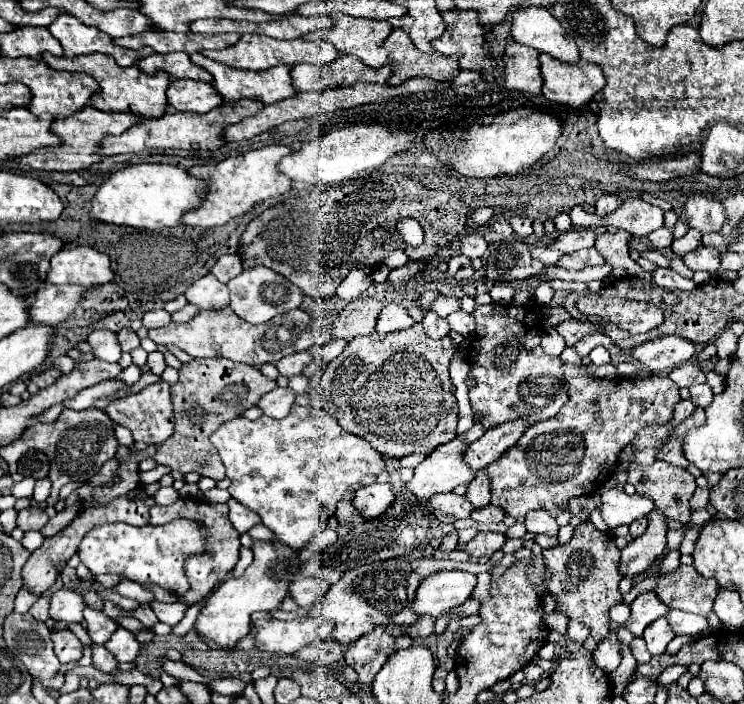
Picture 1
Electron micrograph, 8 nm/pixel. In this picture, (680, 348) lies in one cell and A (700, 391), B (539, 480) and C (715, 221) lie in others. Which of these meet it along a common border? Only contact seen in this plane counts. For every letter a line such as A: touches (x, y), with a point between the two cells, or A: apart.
A: apart
B: touches (658, 373)
C: apart

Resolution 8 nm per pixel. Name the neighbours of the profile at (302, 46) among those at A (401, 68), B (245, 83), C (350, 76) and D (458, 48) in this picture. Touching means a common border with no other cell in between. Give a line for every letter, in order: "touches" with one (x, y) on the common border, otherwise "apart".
A: apart
B: touches (242, 69)
C: touches (324, 64)
D: apart

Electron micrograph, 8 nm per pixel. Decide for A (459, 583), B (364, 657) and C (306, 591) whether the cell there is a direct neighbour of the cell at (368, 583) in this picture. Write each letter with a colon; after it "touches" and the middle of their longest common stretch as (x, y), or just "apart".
A: touches (415, 598)
B: touches (366, 633)
C: touches (320, 599)

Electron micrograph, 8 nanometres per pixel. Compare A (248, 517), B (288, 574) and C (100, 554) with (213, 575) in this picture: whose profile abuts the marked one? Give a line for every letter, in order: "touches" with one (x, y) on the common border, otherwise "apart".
A: touches (231, 520)
B: touches (219, 584)
C: touches (192, 555)

